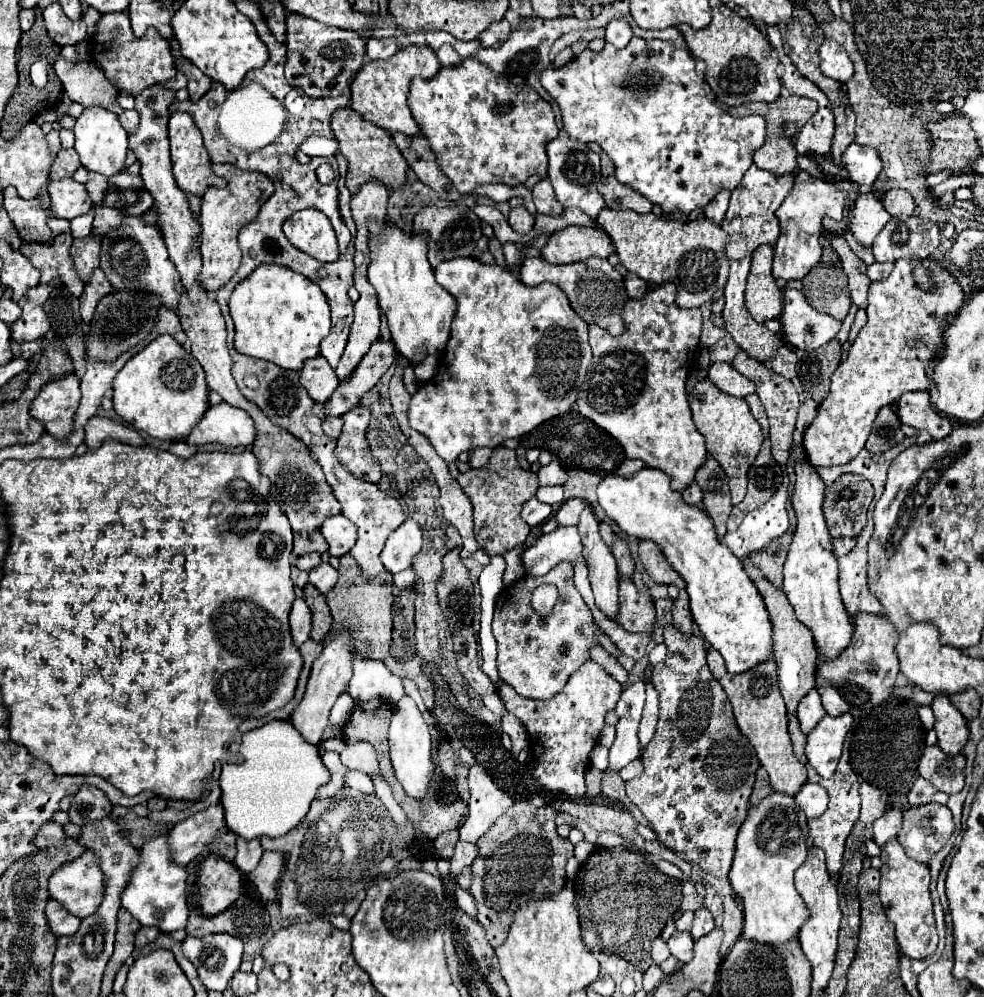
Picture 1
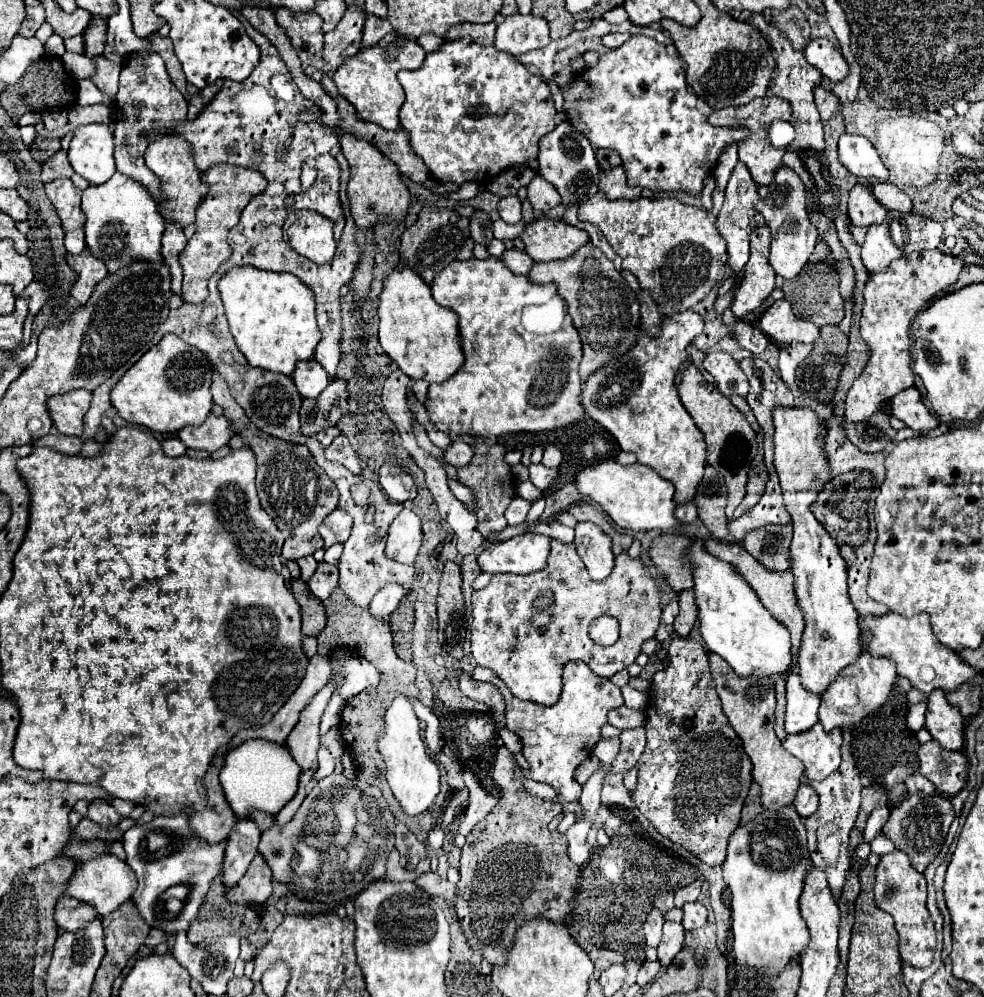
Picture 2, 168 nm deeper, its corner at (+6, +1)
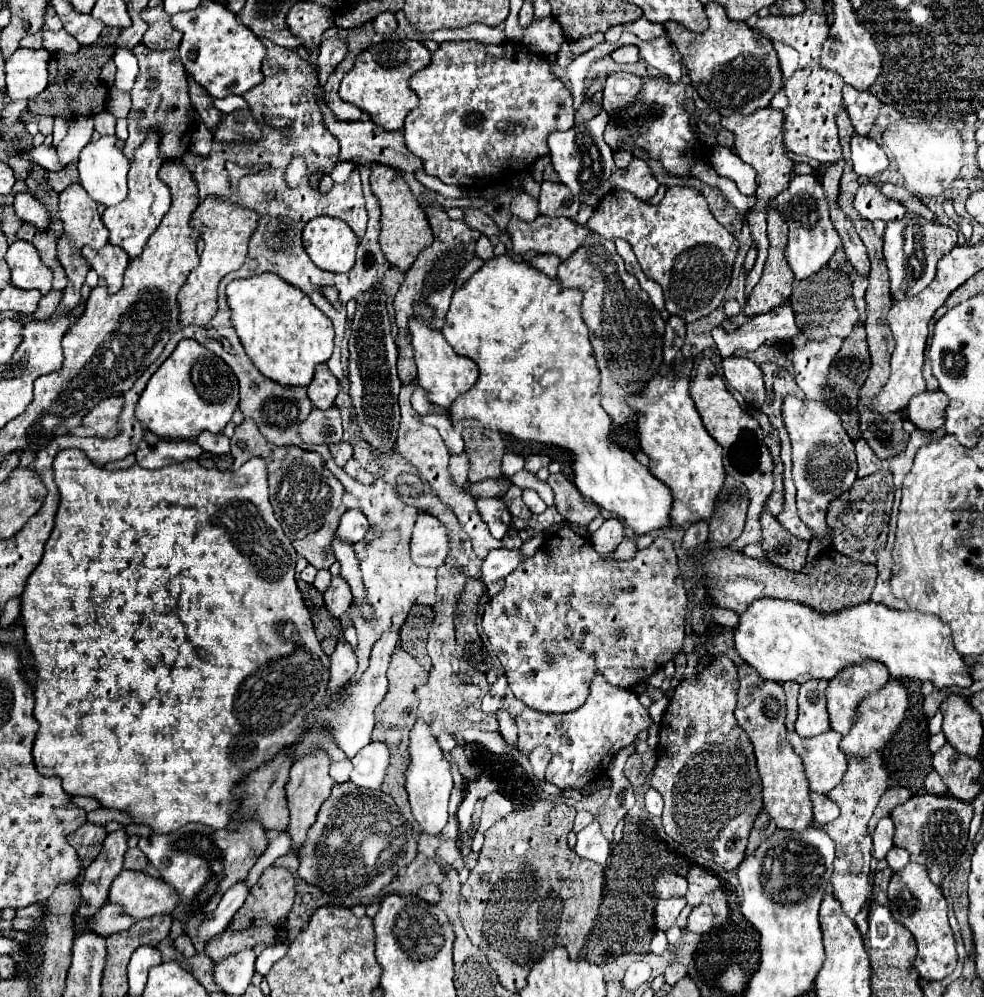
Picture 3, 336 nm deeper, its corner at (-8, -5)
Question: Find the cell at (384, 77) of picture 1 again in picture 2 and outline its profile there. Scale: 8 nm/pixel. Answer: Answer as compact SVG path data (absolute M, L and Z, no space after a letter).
M388 34L374 48L362 48L356 56L352 56L340 70L334 74L334 84L358 112L358 116L366 122L374 122L386 130L400 128L400 108L402 108L402 92L398 92L396 74L400 70L416 70L424 64L426 52L416 40L398 38L398 34Z

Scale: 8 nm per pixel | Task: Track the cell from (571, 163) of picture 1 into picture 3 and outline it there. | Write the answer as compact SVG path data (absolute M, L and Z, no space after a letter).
M602 110L596 118L574 124L566 132L552 132L548 136L548 148L552 156L554 170L558 172L562 184L566 184L572 194L588 206L596 206L608 192L610 192L610 174L616 170L614 160L612 160L612 148L604 142L604 128L608 124L608 114Z

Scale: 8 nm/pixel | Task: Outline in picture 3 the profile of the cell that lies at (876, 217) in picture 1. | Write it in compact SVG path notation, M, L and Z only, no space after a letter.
M872 182L868 184L862 184L856 192L856 198L854 198L854 208L860 212L862 218L866 220L900 220L904 214L906 214L906 208L896 202L896 200L890 200L886 198L880 188Z

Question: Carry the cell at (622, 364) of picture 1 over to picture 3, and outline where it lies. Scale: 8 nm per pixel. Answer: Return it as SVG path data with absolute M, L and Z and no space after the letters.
M688 360L682 370L670 370L666 376L656 376L648 382L648 386L644 388L644 392L640 396L628 398L630 406L634 410L638 410L642 416L638 418L638 432L640 432L640 446L642 450L648 454L650 458L650 472L664 482L670 492L672 492L672 510L670 510L670 520L676 526L684 526L684 524L694 524L694 522L708 522L714 516L716 510L716 496L724 484L726 472L722 466L722 448L718 446L718 442L706 432L700 414L692 402L692 398L688 396L688 378L690 378L690 370L692 370L692 360Z

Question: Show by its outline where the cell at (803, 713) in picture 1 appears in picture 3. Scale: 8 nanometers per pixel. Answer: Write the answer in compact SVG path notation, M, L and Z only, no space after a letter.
M808 680L800 688L796 732L804 738L818 736L830 730L830 718L826 710L826 680Z

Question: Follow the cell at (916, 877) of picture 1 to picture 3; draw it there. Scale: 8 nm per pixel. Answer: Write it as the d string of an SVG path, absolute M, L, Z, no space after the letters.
M908 862L904 870L896 872L888 886L888 900L890 900L890 912L896 922L900 922L904 928L912 932L918 944L918 956L916 956L916 970L922 980L942 980L948 974L952 974L956 966L956 944L954 944L954 932L948 924L948 904L942 894L942 890L928 878L928 872L924 866L918 866L916 862Z

